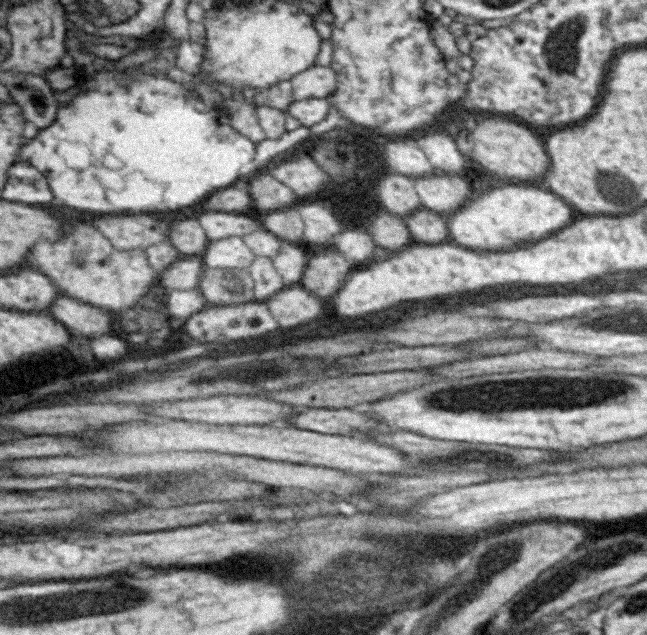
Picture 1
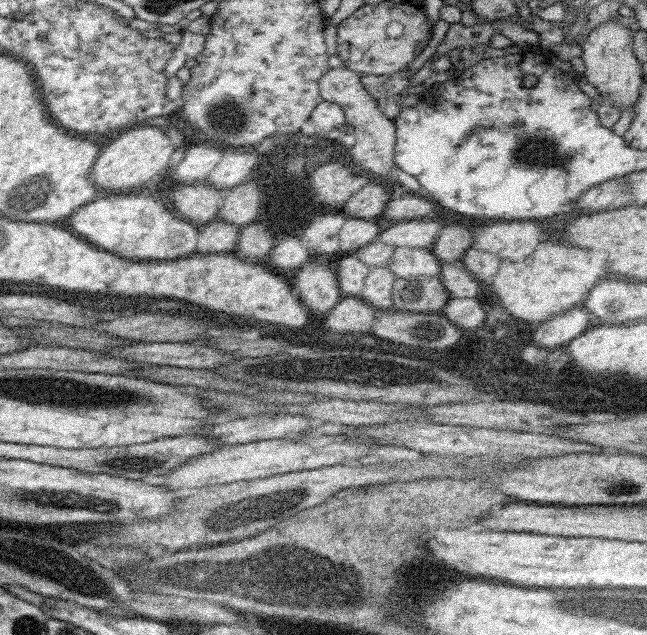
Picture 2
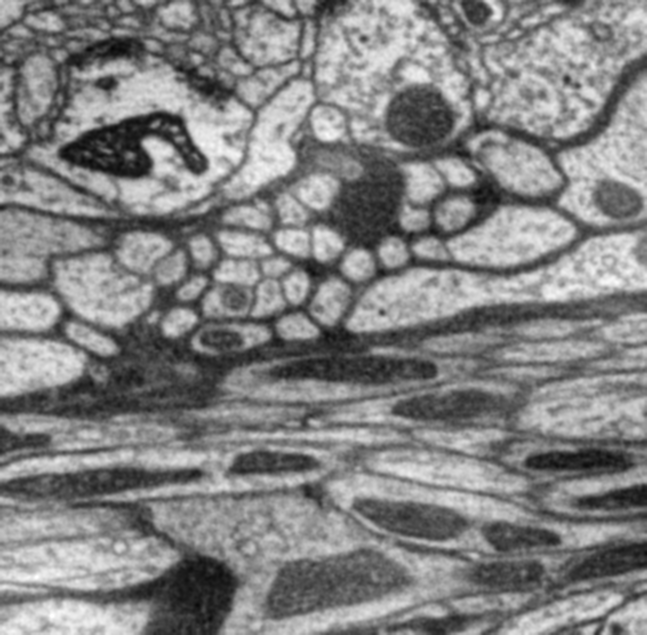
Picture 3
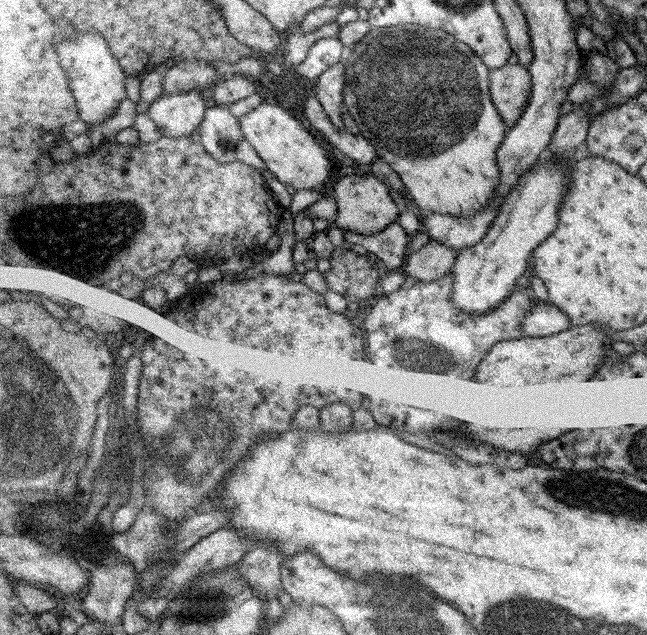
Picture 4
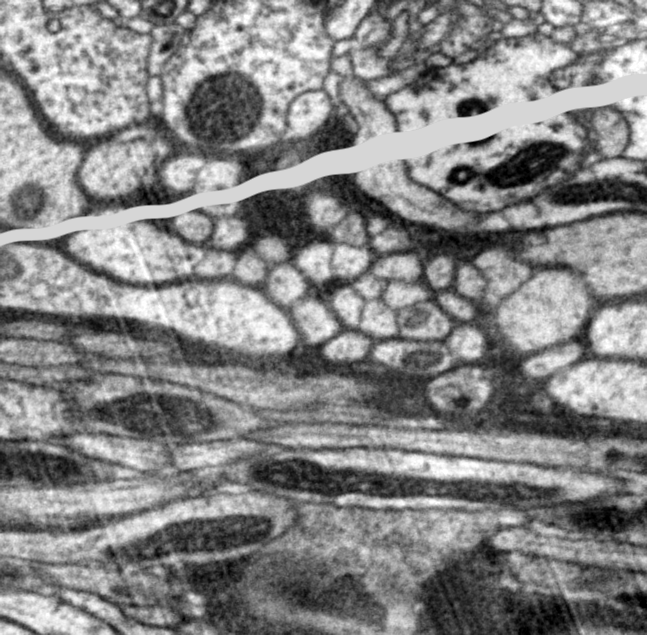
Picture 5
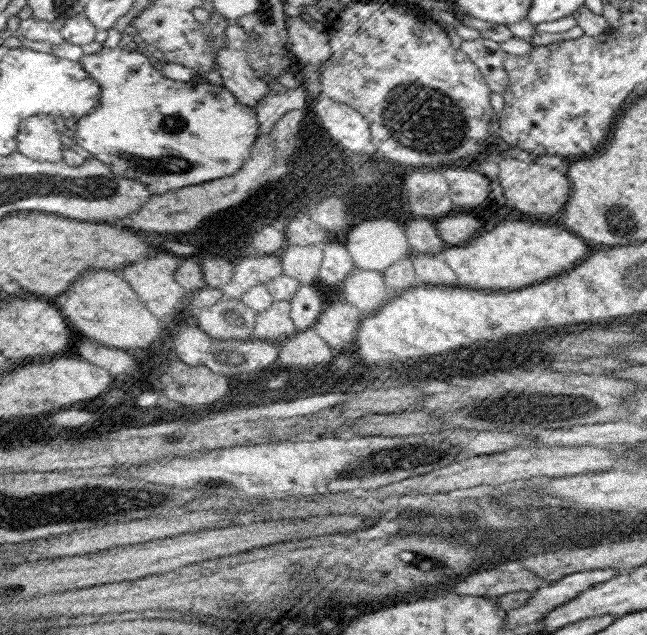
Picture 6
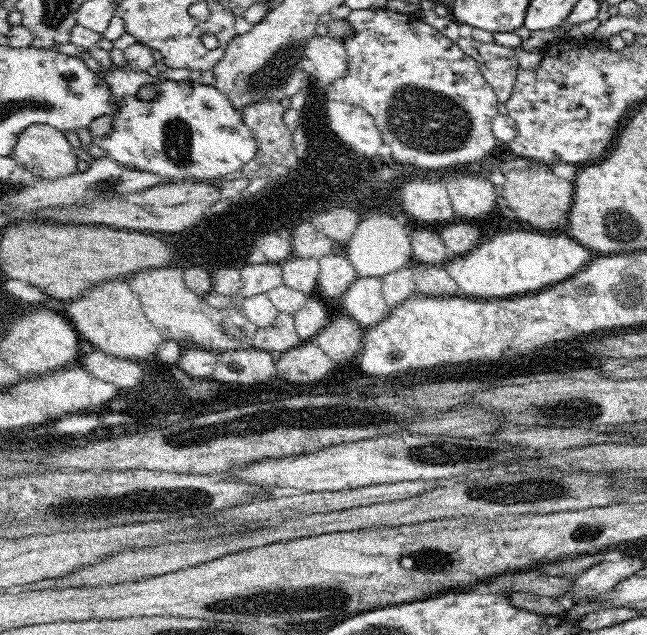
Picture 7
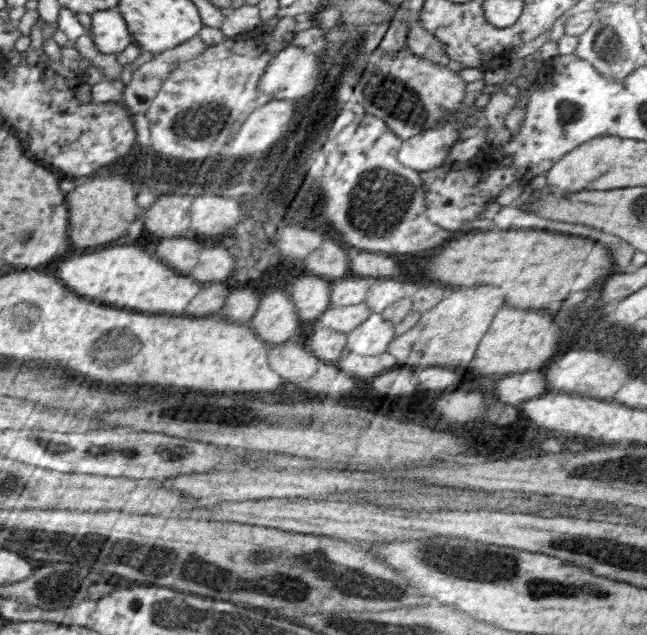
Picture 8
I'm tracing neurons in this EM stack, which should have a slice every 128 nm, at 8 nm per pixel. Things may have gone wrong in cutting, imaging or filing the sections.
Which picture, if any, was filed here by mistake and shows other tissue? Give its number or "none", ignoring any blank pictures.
4

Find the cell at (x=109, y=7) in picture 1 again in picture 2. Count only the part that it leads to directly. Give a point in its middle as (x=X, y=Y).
(x=498, y=6)

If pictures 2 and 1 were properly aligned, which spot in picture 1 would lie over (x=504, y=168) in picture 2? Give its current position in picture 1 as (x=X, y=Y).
(x=142, y=168)

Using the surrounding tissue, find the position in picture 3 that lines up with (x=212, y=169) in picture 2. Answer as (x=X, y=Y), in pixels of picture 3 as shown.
(x=434, y=169)

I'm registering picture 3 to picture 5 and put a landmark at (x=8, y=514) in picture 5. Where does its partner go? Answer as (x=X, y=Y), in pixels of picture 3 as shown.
(x=641, y=500)

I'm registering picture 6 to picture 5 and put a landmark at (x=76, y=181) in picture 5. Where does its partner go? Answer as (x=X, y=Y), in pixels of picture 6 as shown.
(x=568, y=190)

